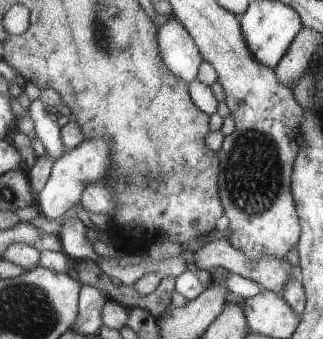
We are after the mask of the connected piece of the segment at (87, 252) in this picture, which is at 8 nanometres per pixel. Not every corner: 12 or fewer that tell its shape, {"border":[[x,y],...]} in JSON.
{"border":[[67,218],[59,235],[75,262],[100,255],[78,218]]}

